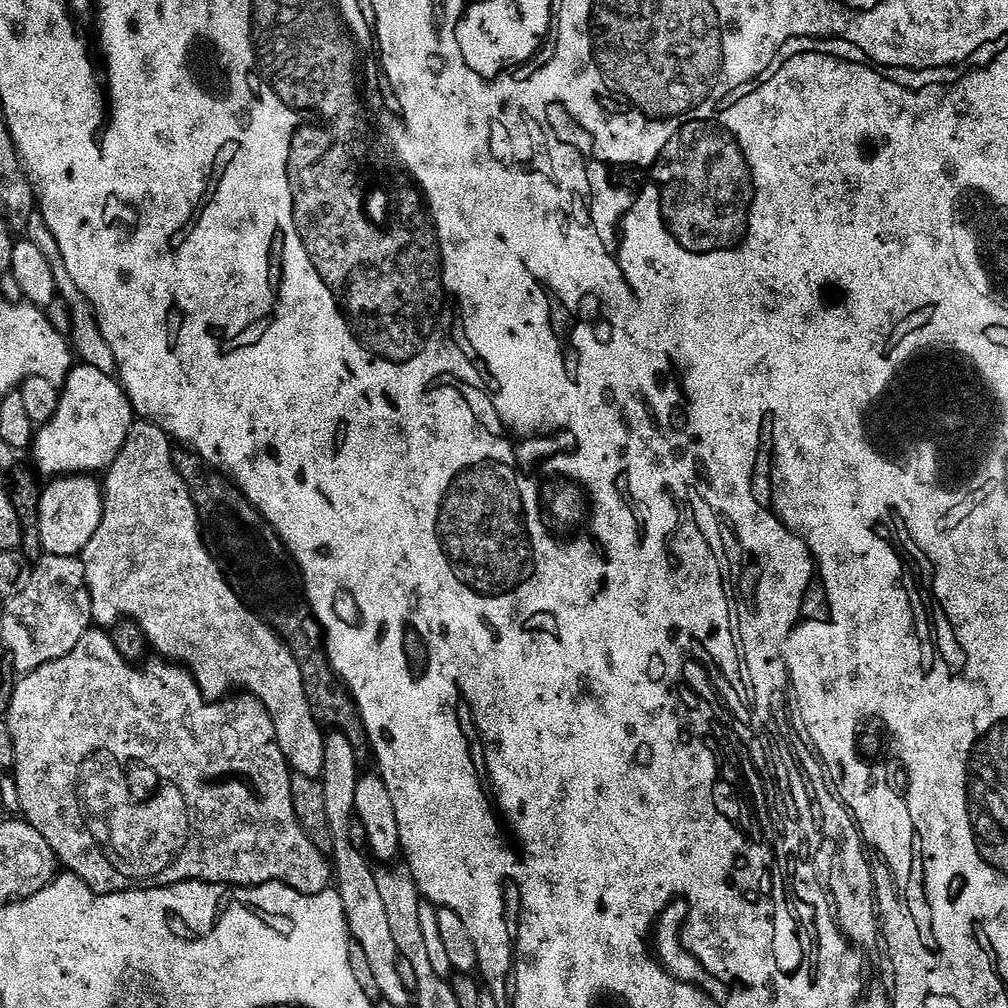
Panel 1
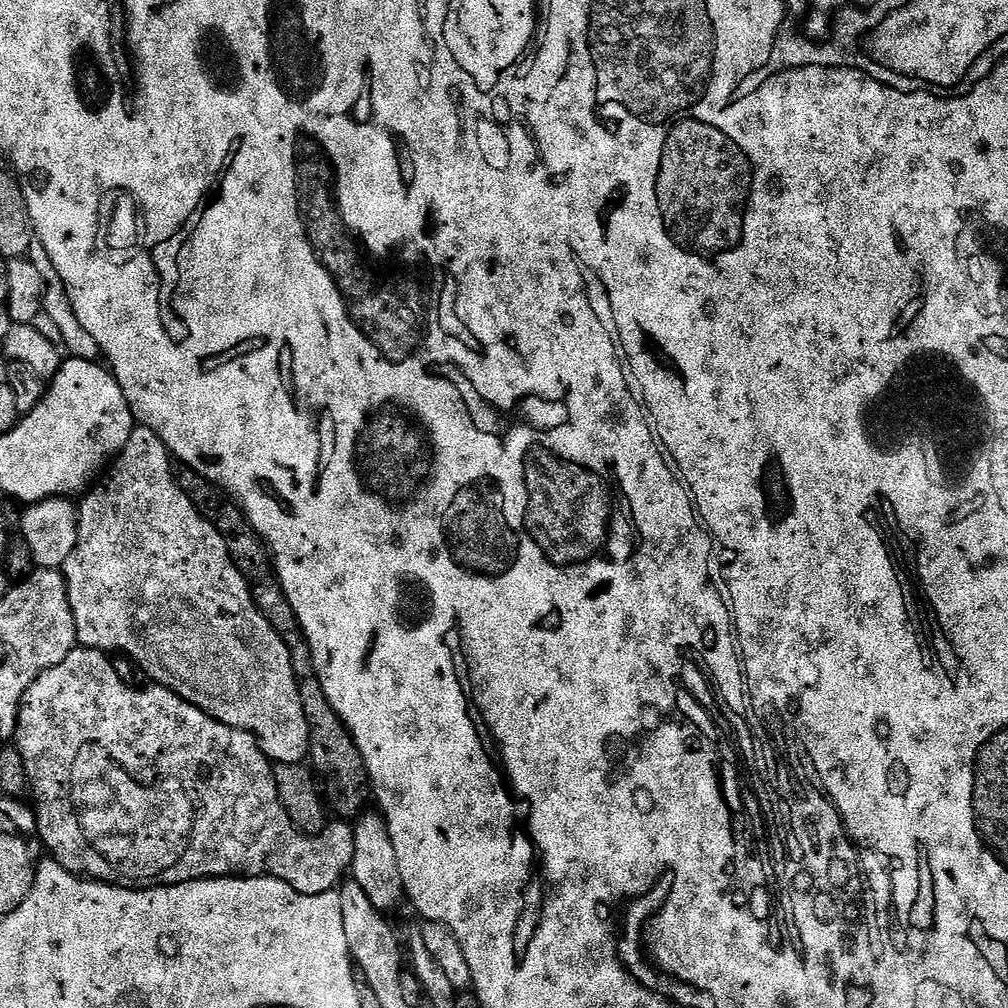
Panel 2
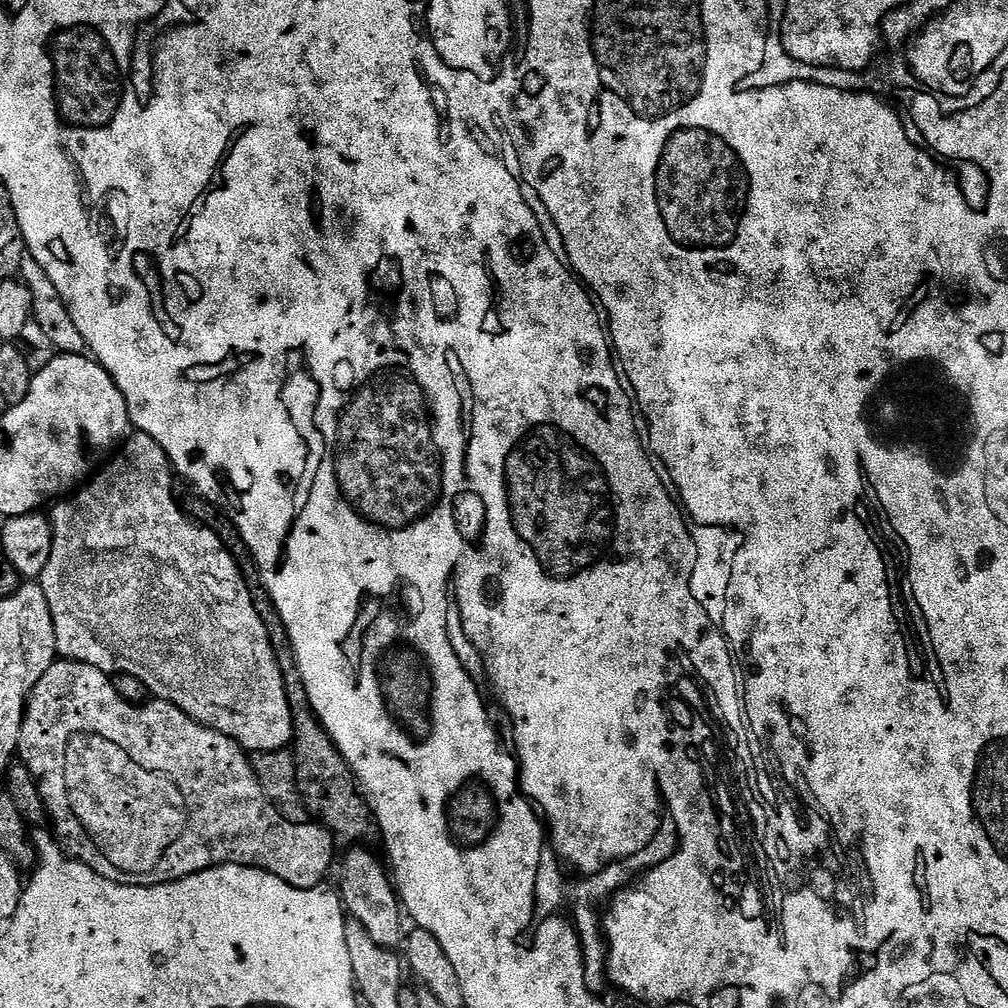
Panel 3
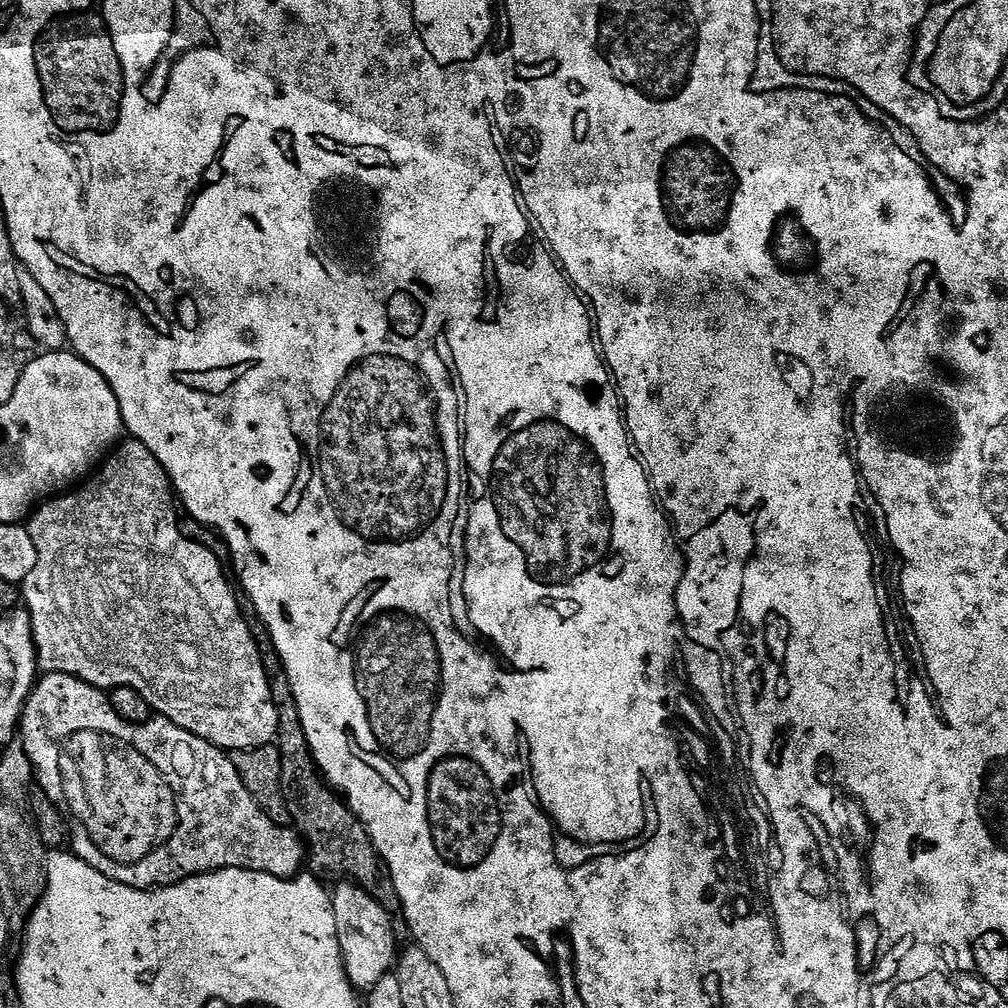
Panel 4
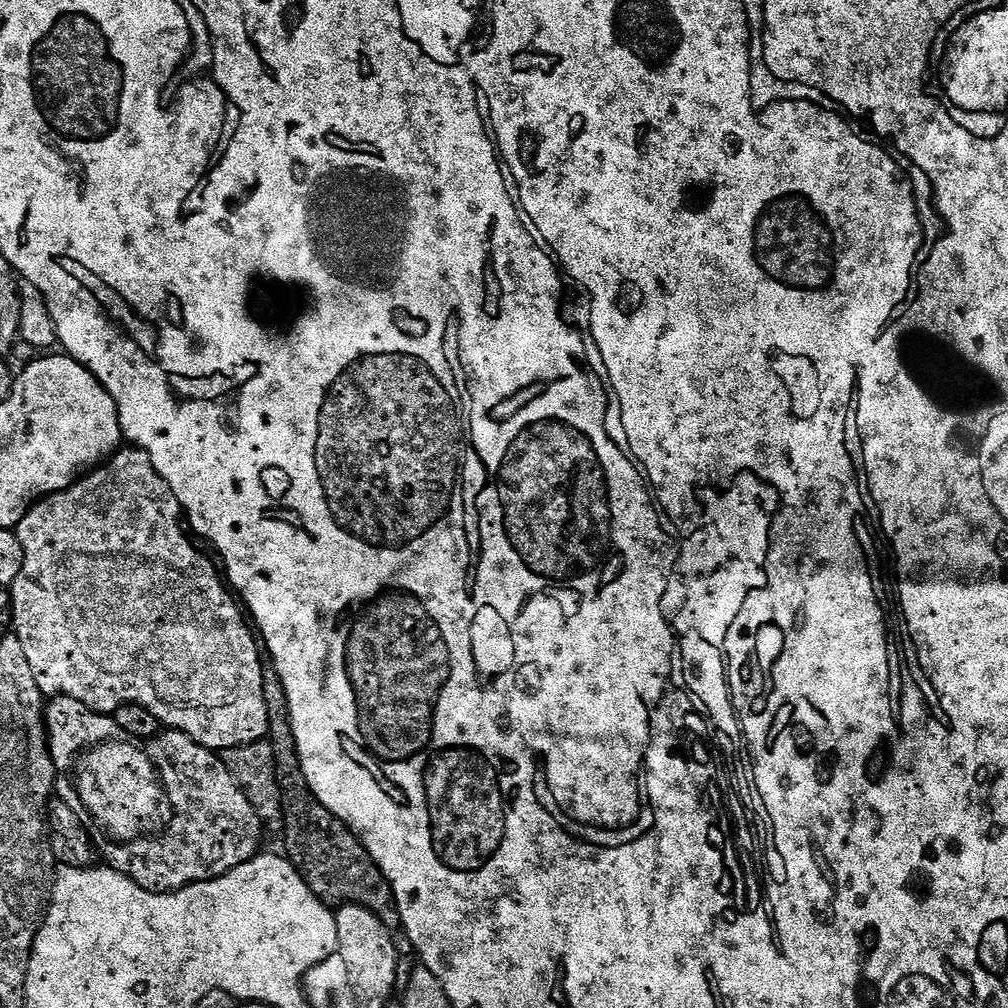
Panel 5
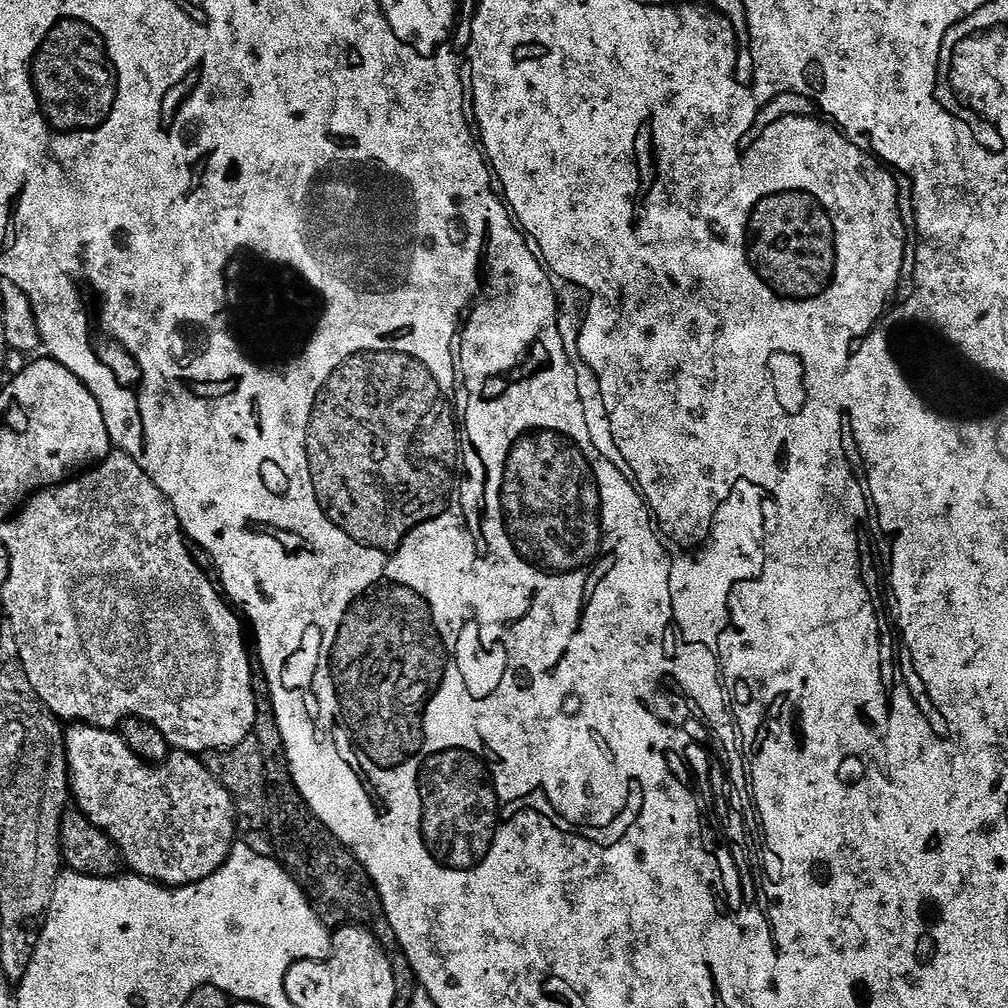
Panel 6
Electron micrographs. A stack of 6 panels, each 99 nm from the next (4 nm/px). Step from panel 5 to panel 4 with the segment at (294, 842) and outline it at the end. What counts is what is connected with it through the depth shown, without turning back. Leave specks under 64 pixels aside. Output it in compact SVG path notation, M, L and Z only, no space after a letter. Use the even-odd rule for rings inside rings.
M273 664L270 668L270 679L272 697L276 699L276 708L280 711L278 747L282 758L282 786L286 797L286 812L289 817L292 815L291 823L304 838L306 864L311 875L324 882L355 882L371 893L384 908L399 909L400 895L394 886L394 878L386 862L378 854L364 823L350 811L347 803L321 776L310 746L306 742L290 678L283 664Z

